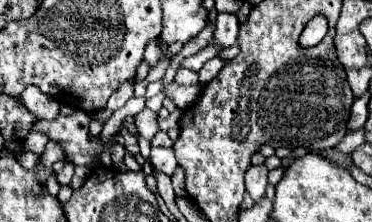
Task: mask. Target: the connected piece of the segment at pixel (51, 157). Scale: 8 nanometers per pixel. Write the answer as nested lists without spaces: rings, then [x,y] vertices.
[[[47,142],[47,148],[45,148],[43,156],[41,156],[43,166],[51,168],[51,166],[53,166],[57,160],[61,160],[61,158],[63,158],[63,150],[61,150],[55,142]]]

